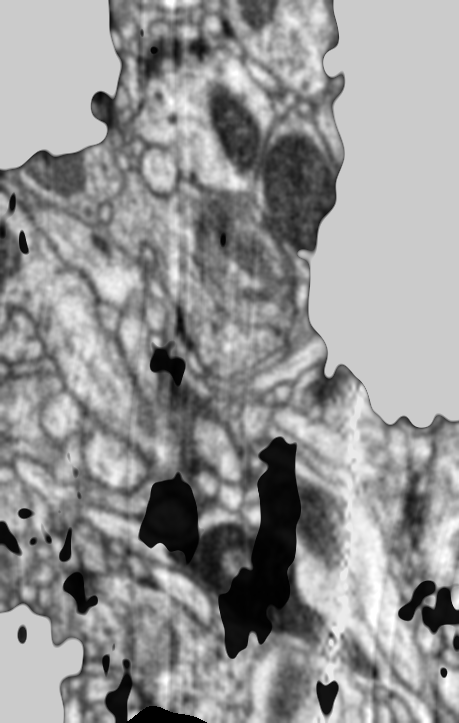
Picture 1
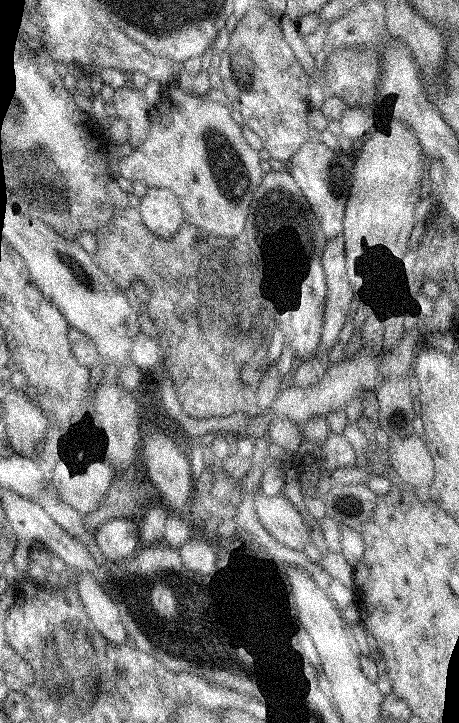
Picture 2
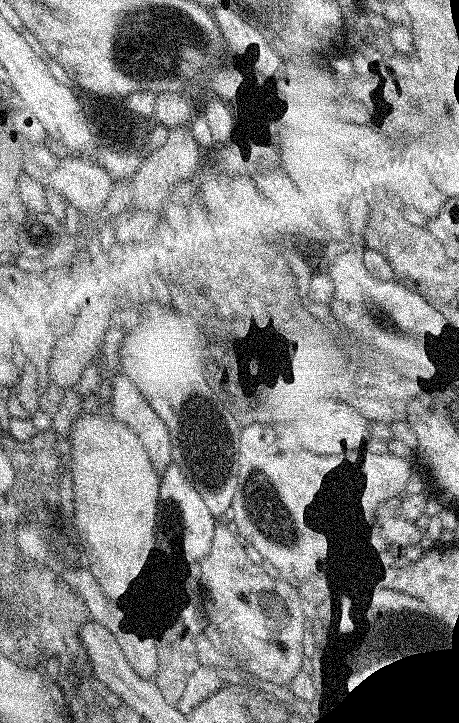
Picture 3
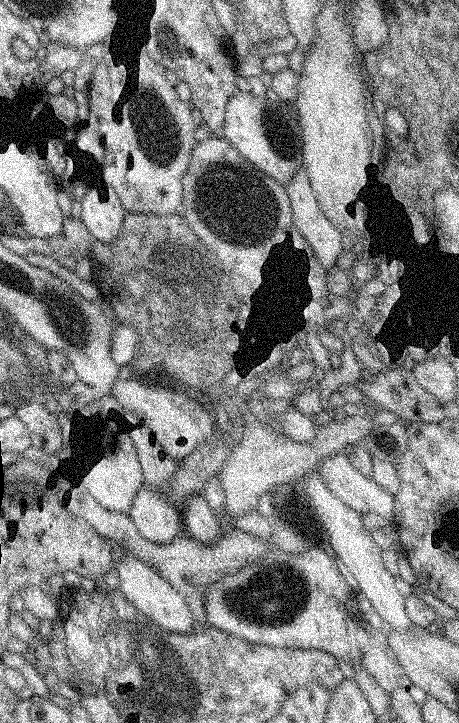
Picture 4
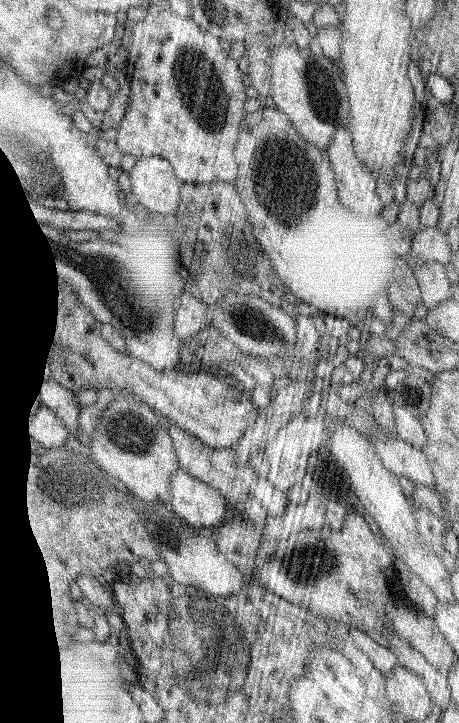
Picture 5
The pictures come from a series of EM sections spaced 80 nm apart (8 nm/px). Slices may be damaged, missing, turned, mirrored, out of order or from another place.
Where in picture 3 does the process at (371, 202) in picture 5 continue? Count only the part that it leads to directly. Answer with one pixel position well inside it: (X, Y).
(132, 408)

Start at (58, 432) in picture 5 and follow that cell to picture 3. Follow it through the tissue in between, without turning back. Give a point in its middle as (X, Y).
(458, 178)

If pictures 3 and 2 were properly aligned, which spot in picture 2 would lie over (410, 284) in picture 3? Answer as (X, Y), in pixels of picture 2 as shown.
(48, 313)

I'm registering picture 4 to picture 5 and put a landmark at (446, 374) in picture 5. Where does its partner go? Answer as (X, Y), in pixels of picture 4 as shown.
(422, 422)

